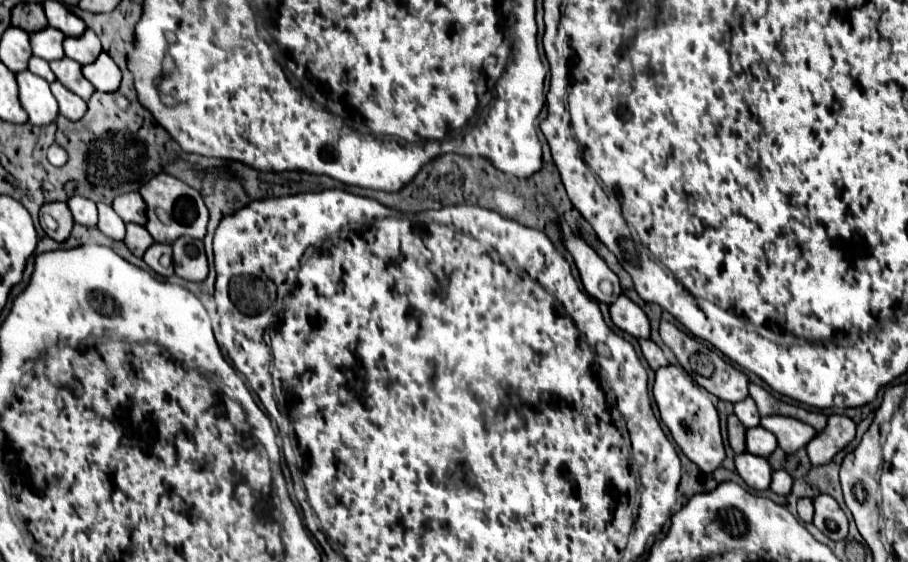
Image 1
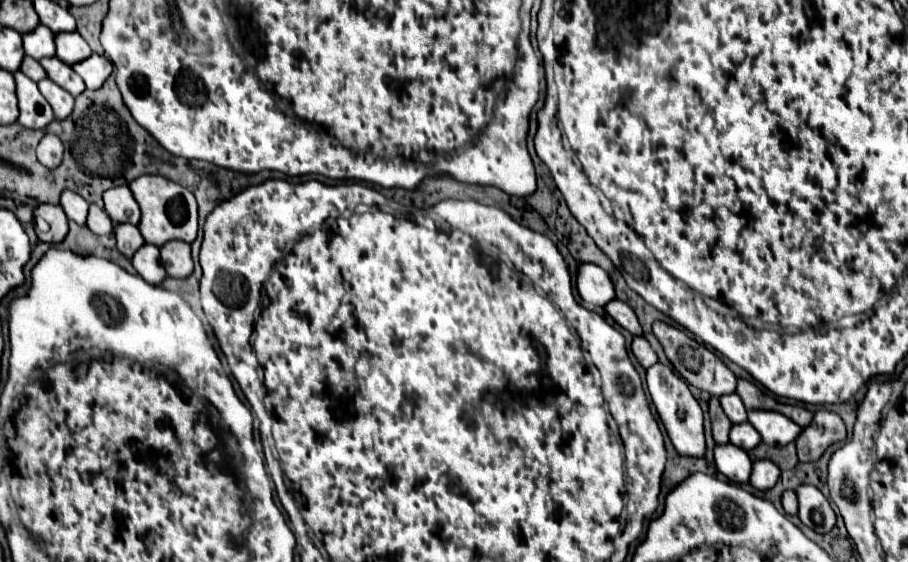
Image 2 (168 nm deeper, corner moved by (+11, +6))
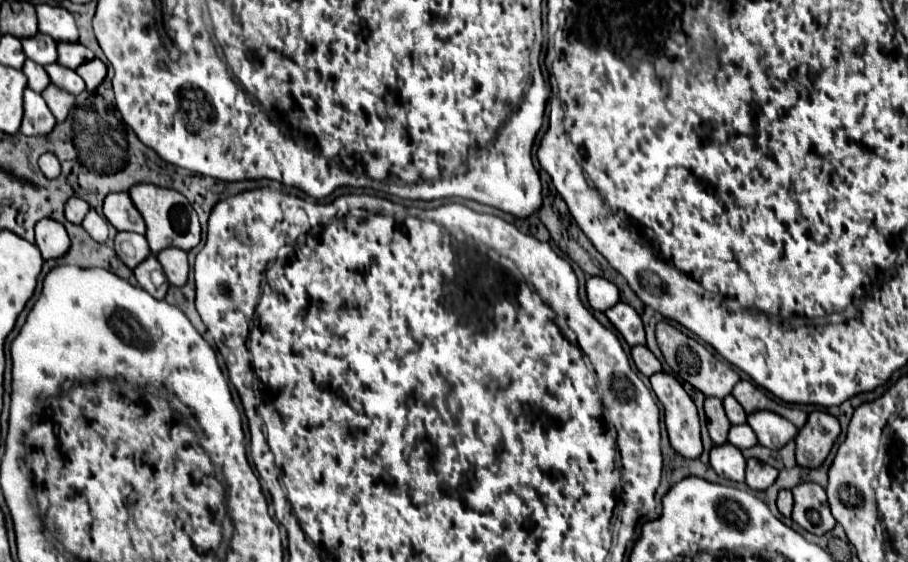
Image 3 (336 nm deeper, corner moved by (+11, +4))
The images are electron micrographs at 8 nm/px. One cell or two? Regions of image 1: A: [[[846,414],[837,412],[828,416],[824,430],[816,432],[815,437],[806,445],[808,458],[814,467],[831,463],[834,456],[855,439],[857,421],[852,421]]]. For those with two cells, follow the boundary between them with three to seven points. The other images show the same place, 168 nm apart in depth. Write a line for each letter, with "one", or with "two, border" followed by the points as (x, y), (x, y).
A: one

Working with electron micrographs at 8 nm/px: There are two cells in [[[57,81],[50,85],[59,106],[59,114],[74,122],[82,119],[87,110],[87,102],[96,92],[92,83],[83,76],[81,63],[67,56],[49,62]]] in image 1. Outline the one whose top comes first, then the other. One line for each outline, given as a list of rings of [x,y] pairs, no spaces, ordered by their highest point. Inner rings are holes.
[[[67,56],[60,60],[49,62],[59,83],[62,83],[66,89],[78,95],[84,101],[89,101],[92,94],[96,92],[92,83],[83,76],[81,71],[81,63],[77,63],[74,59]]]
[[[58,81],[52,82],[50,88],[52,95],[54,95],[56,102],[58,102],[59,114],[74,122],[84,117],[87,110],[87,101],[66,89]]]

